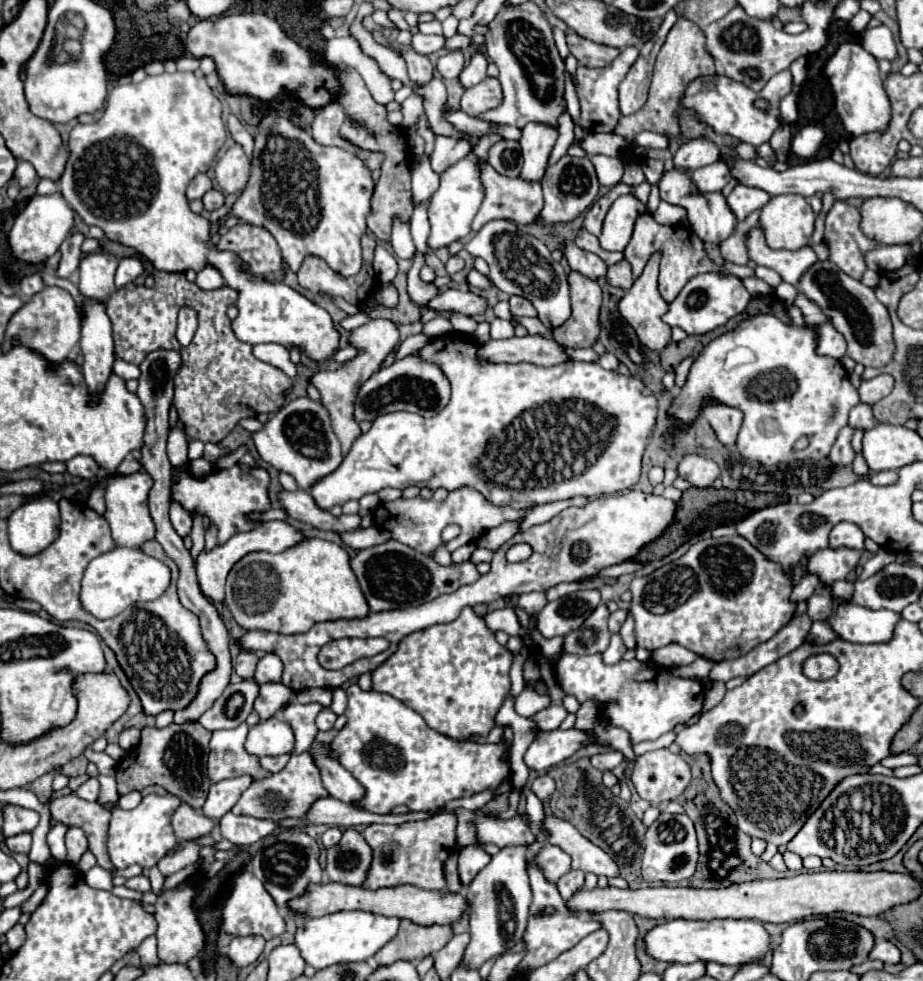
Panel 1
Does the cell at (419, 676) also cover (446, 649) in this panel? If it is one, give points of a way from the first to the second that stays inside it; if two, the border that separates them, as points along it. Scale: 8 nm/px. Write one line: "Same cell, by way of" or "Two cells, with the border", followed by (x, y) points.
Same cell, by way of (427, 658)

